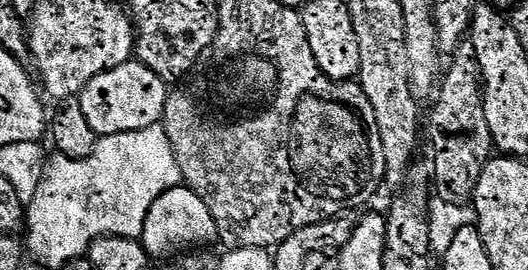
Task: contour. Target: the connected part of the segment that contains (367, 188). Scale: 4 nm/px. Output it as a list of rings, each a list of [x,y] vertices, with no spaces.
[[[276,88],[273,96],[270,98],[269,104],[266,106],[268,109],[264,113],[257,114],[256,117],[247,117],[244,121],[232,120],[225,127],[213,127],[211,125],[201,127],[195,122],[193,111],[189,108],[190,92],[168,92],[161,124],[169,135],[169,143],[173,147],[173,155],[177,159],[177,167],[183,176],[182,184],[186,188],[192,189],[205,203],[205,207],[209,207],[209,215],[213,215],[213,223],[217,223],[218,240],[220,242],[224,241],[224,246],[228,250],[274,250],[283,241],[289,239],[294,232],[299,231],[303,227],[309,227],[311,224],[321,224],[323,221],[342,218],[344,215],[350,214],[350,209],[355,209],[358,205],[365,204],[378,191],[379,184],[384,184],[387,168],[385,167],[385,151],[381,143],[381,131],[378,127],[369,127],[369,123],[363,117],[363,107],[357,107],[353,101],[339,99],[339,95],[333,97],[333,91],[331,91],[331,97],[323,97],[323,95],[317,93],[317,89],[315,91],[305,89],[305,91],[301,91],[295,97],[295,103],[293,103],[293,107],[289,107],[289,113],[287,113],[287,109],[283,105],[283,95],[287,95],[287,93],[282,93],[280,89]]]

